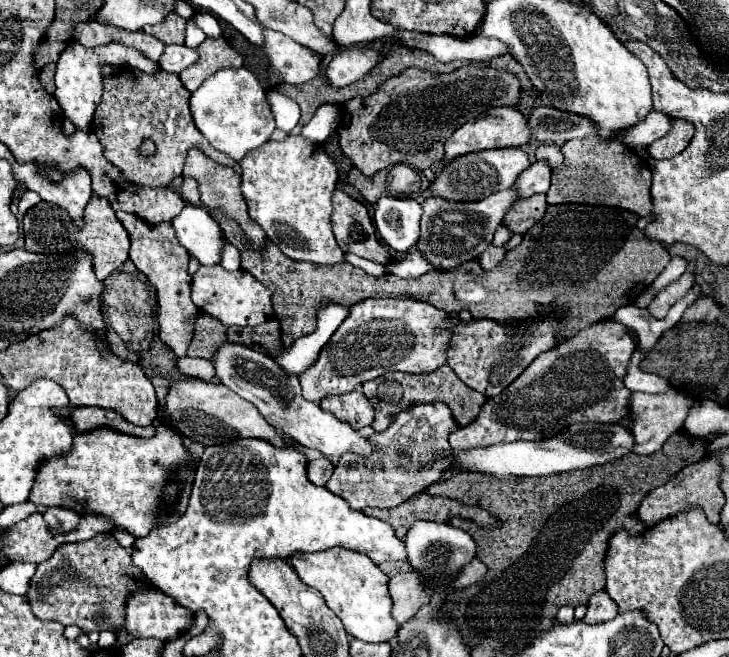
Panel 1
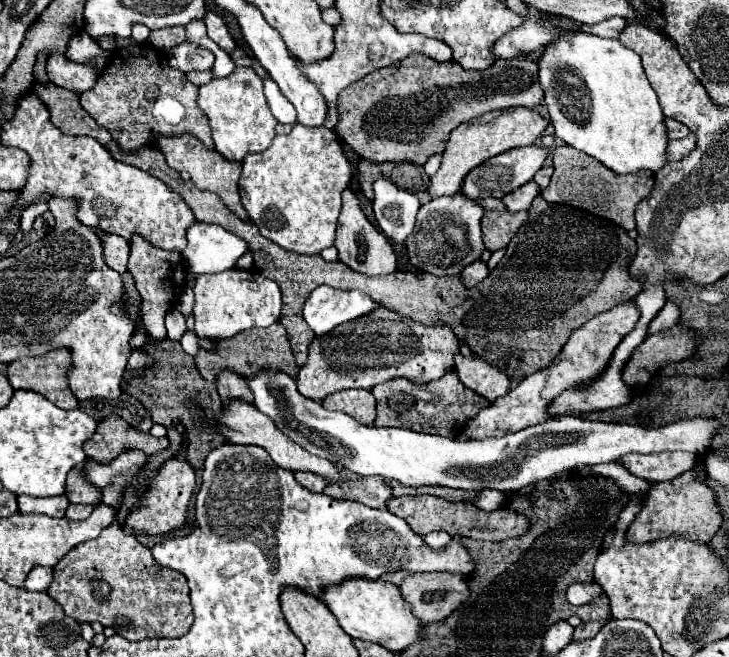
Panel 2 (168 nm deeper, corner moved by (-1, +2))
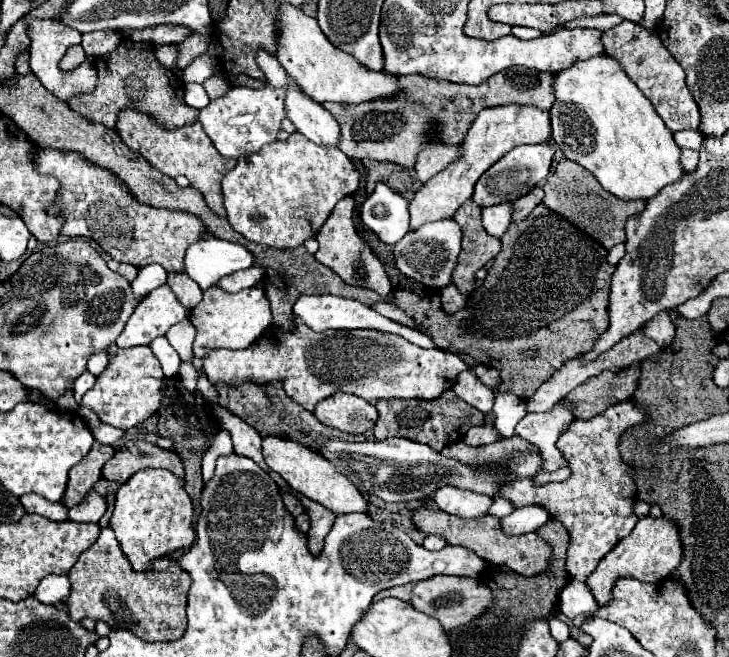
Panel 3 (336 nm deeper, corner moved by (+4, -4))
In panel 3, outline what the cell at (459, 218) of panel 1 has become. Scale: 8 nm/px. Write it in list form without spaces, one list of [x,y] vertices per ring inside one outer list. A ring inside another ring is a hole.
[[[443,218],[437,222],[427,222],[423,226],[419,226],[417,230],[411,230],[409,234],[405,234],[399,244],[395,244],[393,248],[393,256],[395,256],[395,264],[397,268],[409,276],[415,278],[417,282],[441,290],[451,282],[451,274],[457,266],[457,258],[461,254],[461,226],[453,220],[453,218]]]

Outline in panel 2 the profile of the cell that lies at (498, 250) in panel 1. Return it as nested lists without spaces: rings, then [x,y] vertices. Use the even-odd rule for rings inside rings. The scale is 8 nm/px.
[[[480,260],[472,262],[470,266],[466,266],[466,268],[462,270],[462,274],[460,274],[462,284],[464,284],[466,288],[476,286],[476,284],[478,284],[478,282],[482,282],[486,276],[488,276],[488,266],[486,266],[484,262],[480,262]]]

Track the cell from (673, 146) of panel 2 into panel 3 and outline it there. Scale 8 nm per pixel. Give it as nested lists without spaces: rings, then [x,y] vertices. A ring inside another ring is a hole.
[[[681,150],[681,166],[685,172],[693,172],[699,160],[699,152],[697,150]]]

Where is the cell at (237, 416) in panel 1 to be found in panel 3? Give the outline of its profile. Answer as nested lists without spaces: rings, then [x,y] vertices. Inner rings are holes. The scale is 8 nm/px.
[[[265,436],[263,438],[263,456],[265,464],[281,474],[281,478],[297,492],[303,496],[323,504],[335,514],[349,514],[349,512],[367,512],[367,502],[361,496],[361,492],[341,474],[337,472],[321,454],[309,450],[307,446],[301,446],[299,442],[293,440],[283,440],[277,436]]]

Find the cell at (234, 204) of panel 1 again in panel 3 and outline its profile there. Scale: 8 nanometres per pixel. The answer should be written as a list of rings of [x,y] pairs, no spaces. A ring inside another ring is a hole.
[[[125,110],[117,118],[117,134],[121,140],[141,156],[145,156],[155,168],[159,168],[163,174],[175,178],[179,174],[187,176],[191,186],[197,188],[207,206],[221,218],[227,218],[227,212],[223,208],[223,194],[221,194],[221,180],[227,172],[235,168],[235,160],[231,158],[221,158],[221,154],[215,150],[211,138],[205,134],[201,124],[191,124],[185,128],[177,130],[163,130],[155,120],[149,120],[149,116],[135,112],[135,110]]]

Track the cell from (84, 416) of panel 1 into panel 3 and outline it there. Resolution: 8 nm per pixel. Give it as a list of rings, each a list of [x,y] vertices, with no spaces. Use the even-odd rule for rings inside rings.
[[[141,440],[139,446],[129,442],[129,446],[117,448],[115,456],[103,466],[103,478],[125,482],[145,468],[167,468],[173,474],[183,476],[183,464],[175,452]]]

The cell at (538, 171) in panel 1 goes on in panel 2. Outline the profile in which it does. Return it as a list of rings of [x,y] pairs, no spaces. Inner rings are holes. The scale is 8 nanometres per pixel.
[[[528,182],[526,186],[520,186],[518,190],[506,194],[506,196],[502,198],[502,202],[504,202],[506,210],[510,210],[510,212],[516,214],[516,212],[520,212],[520,210],[528,210],[530,204],[532,204],[532,200],[534,200],[536,196],[538,196],[538,186],[536,186],[536,182]]]

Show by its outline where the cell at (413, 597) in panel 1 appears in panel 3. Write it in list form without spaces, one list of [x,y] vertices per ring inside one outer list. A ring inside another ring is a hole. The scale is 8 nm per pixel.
[[[433,576],[433,578],[427,578],[427,580],[415,584],[415,588],[411,592],[411,606],[415,610],[421,610],[423,614],[439,620],[445,630],[453,630],[453,628],[477,618],[485,608],[489,608],[491,598],[493,596],[489,594],[489,588],[473,578]]]

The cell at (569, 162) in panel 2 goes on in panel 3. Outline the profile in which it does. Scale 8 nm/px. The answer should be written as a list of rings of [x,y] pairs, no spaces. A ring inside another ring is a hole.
[[[559,160],[555,166],[555,172],[547,178],[545,186],[545,198],[543,204],[565,216],[571,224],[575,224],[577,228],[581,228],[583,232],[587,232],[589,236],[593,236],[595,240],[599,240],[607,250],[619,242],[625,242],[625,222],[629,216],[639,214],[645,208],[645,200],[619,200],[617,196],[605,192],[601,188],[601,184],[597,184],[597,180],[593,180],[593,174],[585,168],[581,168],[577,162],[573,160]]]

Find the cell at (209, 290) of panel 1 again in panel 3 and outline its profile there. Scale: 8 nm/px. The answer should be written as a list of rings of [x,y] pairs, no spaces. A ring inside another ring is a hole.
[[[211,286],[203,292],[203,300],[191,310],[189,318],[197,328],[193,352],[197,358],[203,358],[213,348],[239,350],[253,344],[271,326],[271,308],[261,286],[239,292],[227,292],[219,286]]]

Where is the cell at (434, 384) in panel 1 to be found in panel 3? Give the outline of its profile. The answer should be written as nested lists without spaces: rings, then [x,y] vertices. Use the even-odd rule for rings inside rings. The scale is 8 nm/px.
[[[453,390],[443,392],[435,400],[377,400],[375,408],[379,410],[379,420],[375,424],[373,436],[377,440],[385,440],[389,436],[405,436],[409,440],[417,440],[423,444],[429,444],[437,452],[445,448],[445,444],[457,442],[465,436],[465,432],[475,426],[483,424],[483,412],[477,412],[469,404],[465,404]]]

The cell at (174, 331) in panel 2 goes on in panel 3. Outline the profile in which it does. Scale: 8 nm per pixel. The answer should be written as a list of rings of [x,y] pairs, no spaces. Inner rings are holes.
[[[185,360],[181,362],[181,366],[179,366],[179,376],[181,376],[185,388],[189,388],[191,392],[197,390],[197,384],[195,384],[195,380],[197,380],[197,370],[195,370],[195,366],[193,366],[191,362],[185,362]]]

